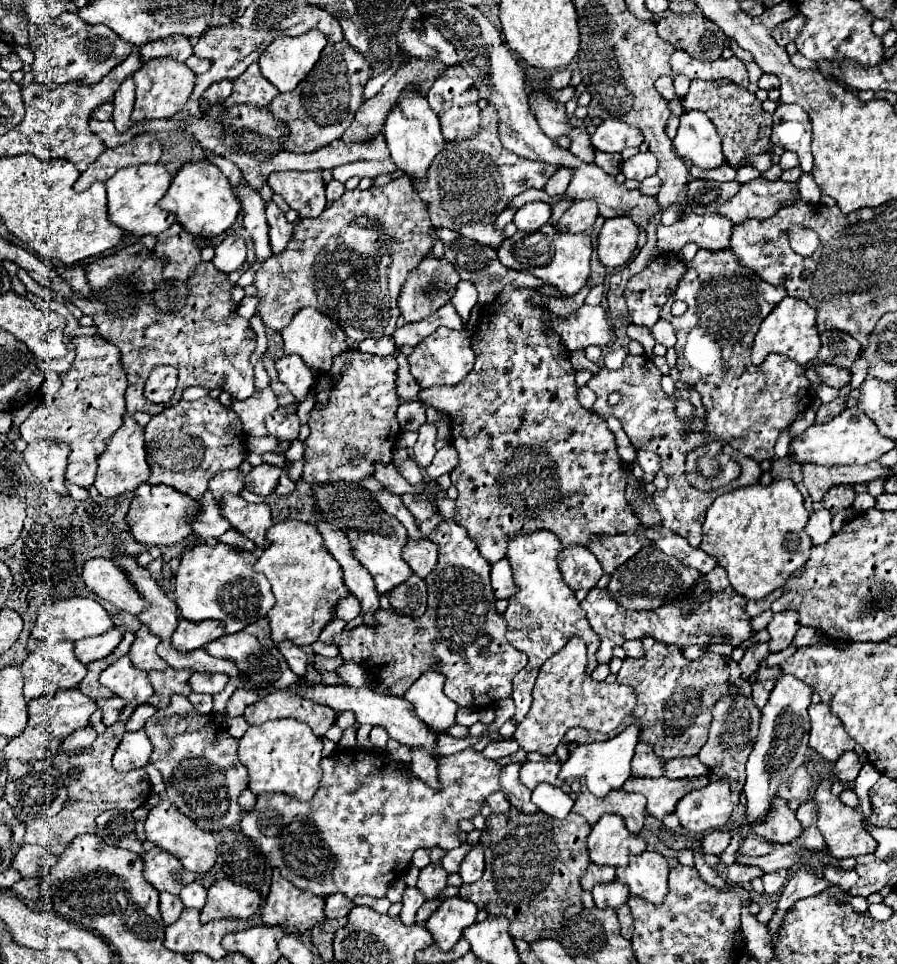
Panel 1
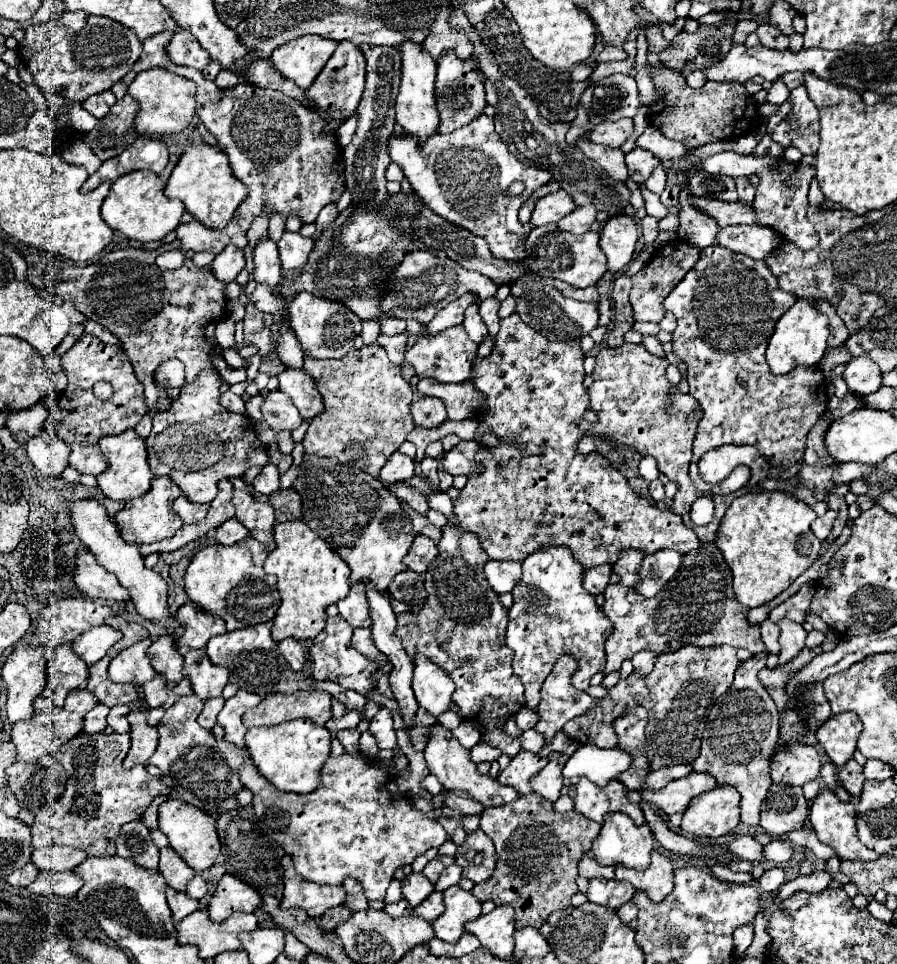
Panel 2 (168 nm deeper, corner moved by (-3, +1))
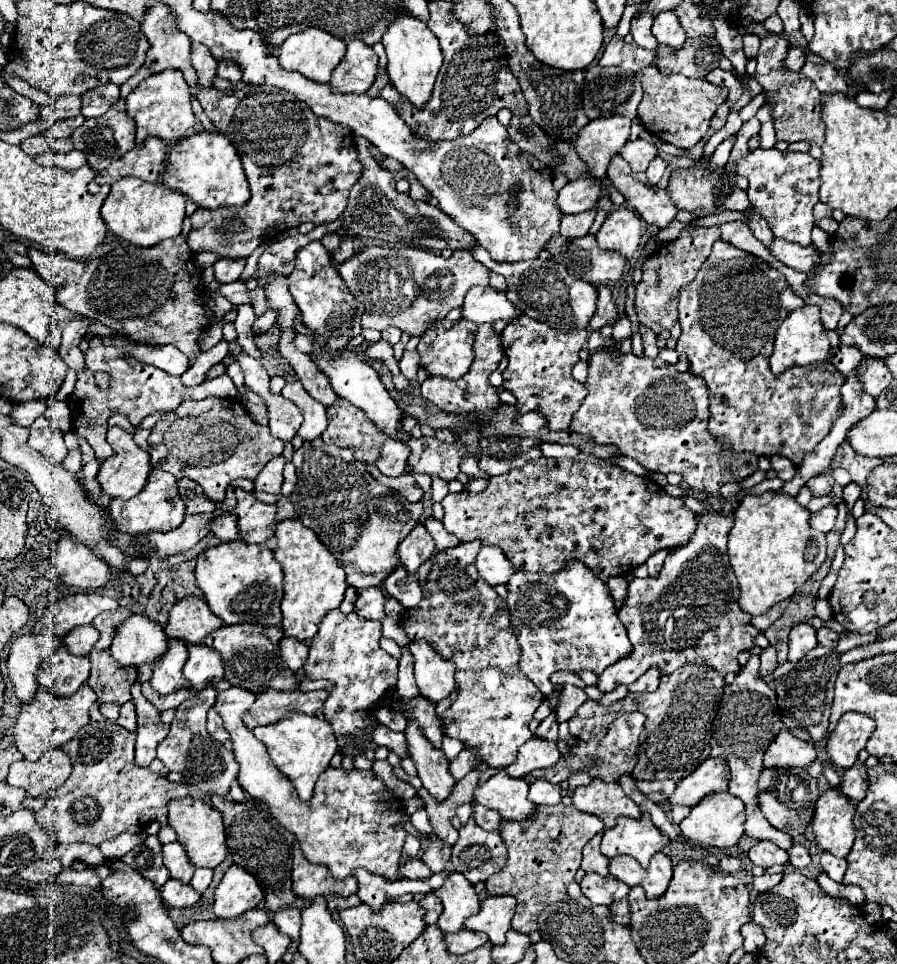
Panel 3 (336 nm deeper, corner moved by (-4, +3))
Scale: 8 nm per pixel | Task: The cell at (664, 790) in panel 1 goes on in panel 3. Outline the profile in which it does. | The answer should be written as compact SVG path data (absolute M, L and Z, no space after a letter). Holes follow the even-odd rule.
M707 758L691 776L683 778L677 784L677 790L669 802L695 806L711 792L725 792L729 788L729 778L729 764L725 764L723 758Z

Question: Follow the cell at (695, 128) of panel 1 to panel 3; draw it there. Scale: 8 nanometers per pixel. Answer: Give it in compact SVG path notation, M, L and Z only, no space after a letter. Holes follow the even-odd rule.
M777 148L753 150L737 164L737 174L749 180L749 200L755 210L765 218L777 238L797 242L801 246L811 244L813 230L813 206L819 202L819 160L801 152L781 152Z

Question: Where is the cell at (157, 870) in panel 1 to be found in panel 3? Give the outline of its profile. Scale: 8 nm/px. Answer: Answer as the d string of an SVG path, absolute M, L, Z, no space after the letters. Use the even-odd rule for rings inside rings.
M181 842L163 844L163 864L169 868L171 878L177 878L185 884L191 882L191 876L195 872L195 866L191 864L185 846Z

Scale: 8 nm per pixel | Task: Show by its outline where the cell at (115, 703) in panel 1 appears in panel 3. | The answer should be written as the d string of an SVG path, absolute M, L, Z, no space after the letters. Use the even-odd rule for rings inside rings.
M125 702L121 706L121 714L119 714L119 720L117 720L123 728L135 732L137 730L137 714L135 714L135 704L133 702Z

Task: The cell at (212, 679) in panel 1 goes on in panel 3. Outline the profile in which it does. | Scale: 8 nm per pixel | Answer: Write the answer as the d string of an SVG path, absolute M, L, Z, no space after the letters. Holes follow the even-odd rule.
M189 644L189 658L185 662L183 674L193 684L195 690L209 688L223 678L223 664L217 650L205 644Z

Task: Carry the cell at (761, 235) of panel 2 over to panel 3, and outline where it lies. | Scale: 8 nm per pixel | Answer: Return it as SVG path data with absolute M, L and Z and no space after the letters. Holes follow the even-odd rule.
M775 238L773 244L769 246L769 250L777 260L781 260L785 266L789 266L793 270L811 272L821 262L821 254L813 244L799 246L797 242L787 242L787 240Z

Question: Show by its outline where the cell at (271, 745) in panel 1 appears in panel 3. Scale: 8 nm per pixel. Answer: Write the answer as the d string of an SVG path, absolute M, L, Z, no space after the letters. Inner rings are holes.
M293 712L287 718L275 722L275 724L257 726L253 730L253 734L267 746L267 752L269 752L271 760L293 782L301 800L305 800L305 802L311 800L319 774L323 774L329 768L331 758L339 750L337 738L331 730L331 724L327 720L317 718L317 716Z

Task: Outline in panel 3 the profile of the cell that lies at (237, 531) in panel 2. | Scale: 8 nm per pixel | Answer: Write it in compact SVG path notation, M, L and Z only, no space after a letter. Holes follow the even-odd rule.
M223 512L219 516L213 516L213 520L209 522L209 528L223 542L225 540L237 540L239 538L237 516L233 512Z

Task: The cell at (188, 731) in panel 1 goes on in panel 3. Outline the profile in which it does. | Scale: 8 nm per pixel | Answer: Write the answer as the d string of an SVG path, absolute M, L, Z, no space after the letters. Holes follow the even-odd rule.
M203 688L177 708L175 720L171 722L171 732L157 748L157 758L165 764L167 770L181 772L183 782L187 782L191 788L197 788L201 794L227 796L231 782L237 778L239 766L233 752L227 752L223 744L215 742L215 738L207 732L207 710L213 706L215 696L215 688Z

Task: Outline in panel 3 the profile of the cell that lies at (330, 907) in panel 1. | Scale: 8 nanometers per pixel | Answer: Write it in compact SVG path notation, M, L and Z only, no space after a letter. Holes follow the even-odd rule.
M357 868L353 872L353 876L359 880L357 896L361 898L361 902L369 904L373 910L381 910L387 904L389 898L397 898L397 896L403 896L407 893L429 894L435 892L445 882L445 878L449 876L449 870L433 874L431 878L424 881L397 878L397 880L391 882L391 880L387 880L383 876L377 876L377 874L373 874L365 868Z

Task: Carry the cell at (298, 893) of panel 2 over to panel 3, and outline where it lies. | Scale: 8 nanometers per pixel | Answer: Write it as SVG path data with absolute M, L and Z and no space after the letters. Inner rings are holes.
M301 850L293 856L293 892L303 898L315 898L325 894L355 894L357 886L343 886L343 880L335 880L327 866L311 864Z

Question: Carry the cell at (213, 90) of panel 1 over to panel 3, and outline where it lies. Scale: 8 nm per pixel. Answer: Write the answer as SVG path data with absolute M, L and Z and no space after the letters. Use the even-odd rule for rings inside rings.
M221 60L219 62L219 70L217 70L217 76L223 78L223 80L229 80L233 84L237 84L241 80L241 68L235 64L235 62L227 62L227 60Z

